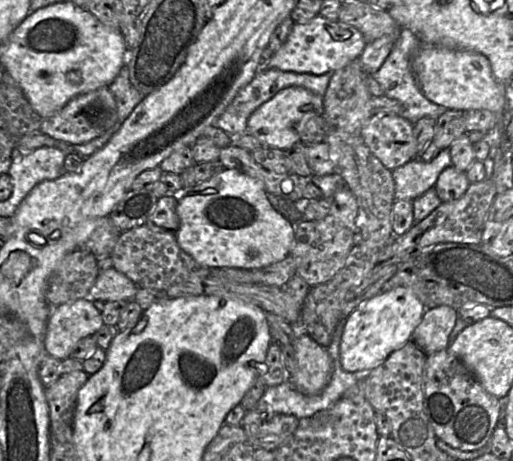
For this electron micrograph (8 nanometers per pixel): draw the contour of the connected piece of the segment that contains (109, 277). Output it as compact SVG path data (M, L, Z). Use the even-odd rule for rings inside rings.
M114 267L99 272L94 285L85 299L94 302L134 301L138 287Z

